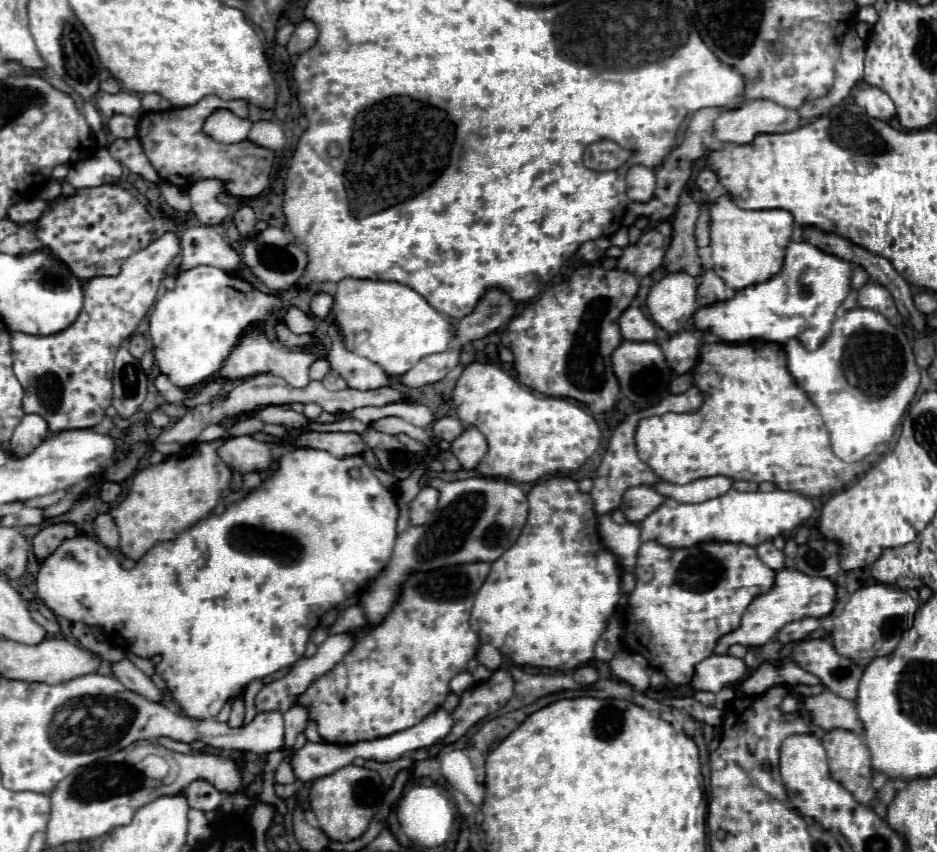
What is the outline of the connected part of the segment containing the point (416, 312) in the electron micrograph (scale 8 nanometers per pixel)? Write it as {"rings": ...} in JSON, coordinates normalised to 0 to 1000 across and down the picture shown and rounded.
{"rings":[[[364,327],[358,342],[358,377],[366,391],[368,407],[385,419],[396,421],[407,428],[415,440],[426,442],[434,438],[449,419],[477,412],[481,400],[481,379],[475,370],[464,365],[445,342],[434,335],[419,330],[398,330],[398,327]]]}

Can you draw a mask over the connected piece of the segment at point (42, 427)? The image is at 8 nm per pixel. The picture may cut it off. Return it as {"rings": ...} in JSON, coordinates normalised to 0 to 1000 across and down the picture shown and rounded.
{"rings":[[[27,487],[16,504],[12,518],[10,518],[10,529],[12,534],[31,534],[46,515],[52,511],[50,496],[42,487]]]}

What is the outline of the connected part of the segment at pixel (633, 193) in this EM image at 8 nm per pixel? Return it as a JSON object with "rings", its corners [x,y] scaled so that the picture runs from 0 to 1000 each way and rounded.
{"rings":[[[678,194],[669,201],[669,231],[678,238],[691,238],[699,224],[699,201]]]}

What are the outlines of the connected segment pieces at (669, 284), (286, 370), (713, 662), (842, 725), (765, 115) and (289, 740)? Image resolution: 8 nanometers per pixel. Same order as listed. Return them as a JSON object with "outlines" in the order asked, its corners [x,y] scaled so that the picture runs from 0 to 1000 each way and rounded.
{"outlines":[[[[716,320],[701,330],[691,349],[697,377],[714,391],[727,388],[742,367],[744,327],[733,320]]],[[[268,384],[268,388],[264,388],[264,393],[255,398],[255,407],[251,407],[247,417],[242,417],[238,431],[232,435],[232,442],[238,447],[251,447],[251,445],[270,442],[274,438],[291,438],[296,442],[302,442],[308,452],[321,457],[328,454],[330,450],[330,431],[336,421],[338,419],[332,412],[323,412],[323,410],[293,410],[287,405],[285,393],[276,388],[276,384]]],[[[757,769],[750,778],[742,781],[742,797],[737,797],[737,806],[742,811],[759,811],[765,813],[772,806],[784,804],[795,795],[793,773],[780,769]]],[[[878,811],[876,816],[861,818],[859,832],[866,842],[866,849],[876,856],[904,856],[915,863],[921,860],[921,849],[915,842],[915,832],[910,823],[900,820],[887,811]]],[[[819,116],[795,119],[793,126],[772,128],[763,142],[763,161],[780,168],[801,168],[808,156],[840,156],[855,147],[855,137],[848,128],[831,126]]],[[[315,827],[315,830],[311,830],[311,835],[302,837],[302,842],[304,842],[304,872],[300,879],[311,879],[315,872],[315,865],[326,856],[330,839],[328,839],[326,830]]]]}

